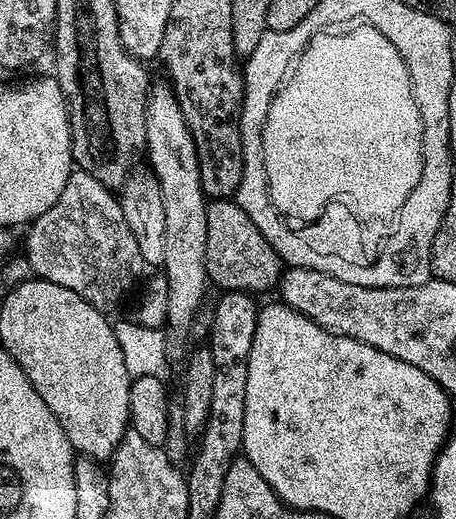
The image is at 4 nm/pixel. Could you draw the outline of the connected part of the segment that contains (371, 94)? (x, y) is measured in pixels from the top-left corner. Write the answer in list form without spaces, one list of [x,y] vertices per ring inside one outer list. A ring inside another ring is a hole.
[[[365,28],[363,33],[351,33],[351,37],[319,37],[319,41],[311,45],[311,53],[303,57],[303,65],[299,65],[299,73],[295,73],[295,81],[291,81],[291,85],[283,89],[283,97],[275,101],[275,109],[271,109],[271,121],[267,121],[267,142],[263,144],[263,166],[269,183],[269,195],[279,213],[295,213],[295,217],[315,217],[315,213],[319,213],[319,205],[323,205],[327,197],[335,197],[335,193],[355,193],[359,201],[367,201],[367,205],[375,208],[375,213],[398,214],[405,199],[409,199],[409,191],[413,191],[413,187],[417,187],[417,179],[421,179],[422,138],[421,115],[413,99],[407,64],[401,59],[397,47],[393,47],[393,43],[389,43],[389,39],[381,35],[381,31],[371,33],[370,28]]]

